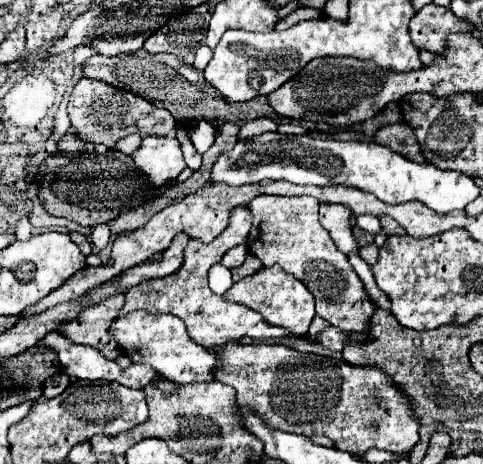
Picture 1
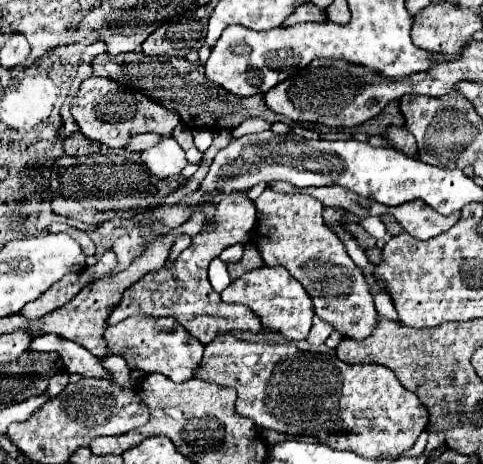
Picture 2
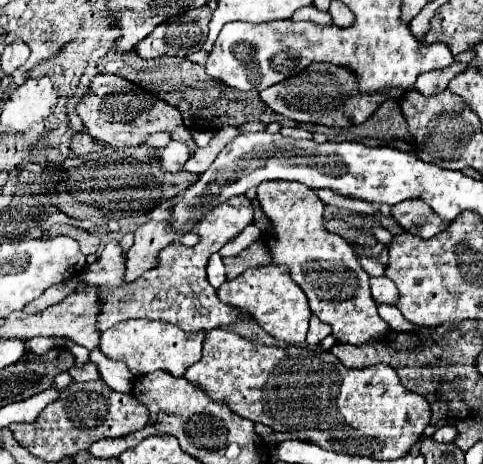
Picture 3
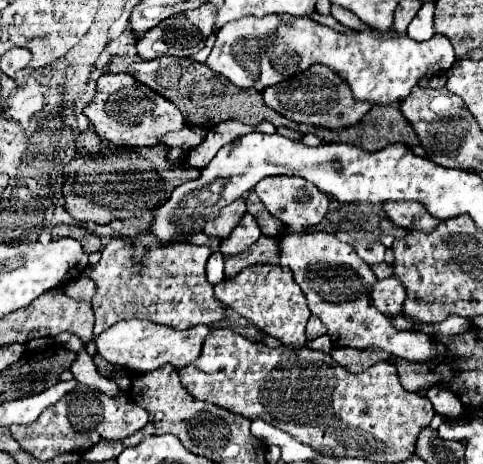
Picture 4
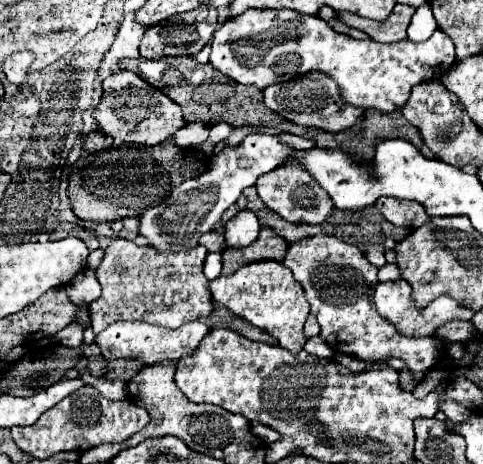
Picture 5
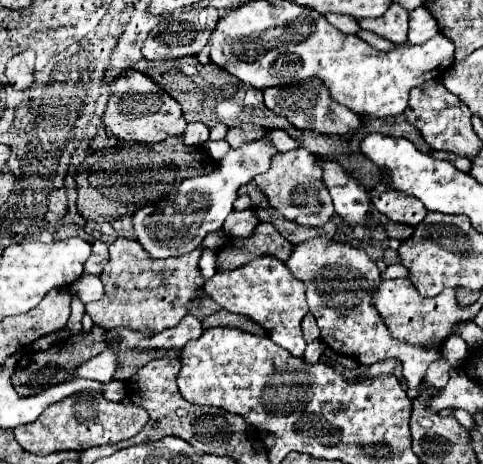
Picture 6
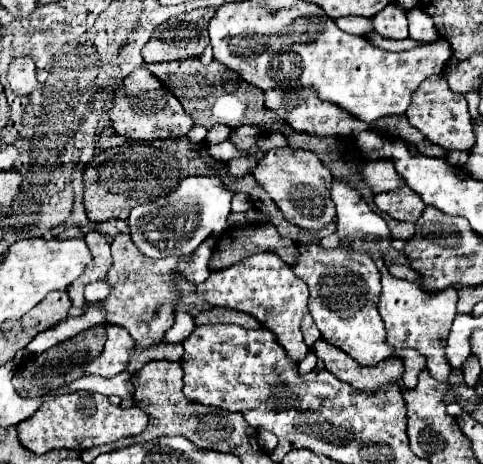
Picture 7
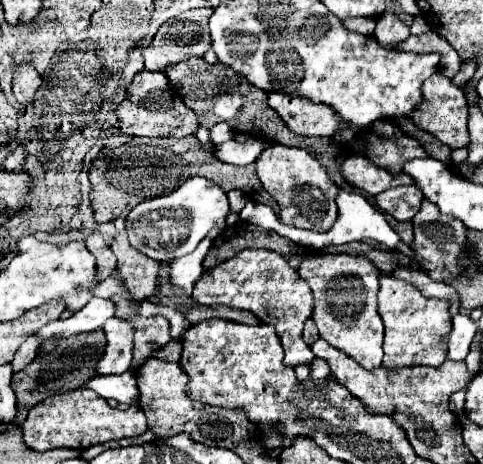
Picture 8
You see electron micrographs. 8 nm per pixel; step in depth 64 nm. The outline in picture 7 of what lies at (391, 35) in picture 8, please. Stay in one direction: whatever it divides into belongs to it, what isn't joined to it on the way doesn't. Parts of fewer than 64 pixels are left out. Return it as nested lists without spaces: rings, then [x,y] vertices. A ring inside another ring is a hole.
[[[388,4],[378,16],[370,18],[372,28],[390,40],[404,40],[408,38],[408,22],[406,12],[394,4]]]

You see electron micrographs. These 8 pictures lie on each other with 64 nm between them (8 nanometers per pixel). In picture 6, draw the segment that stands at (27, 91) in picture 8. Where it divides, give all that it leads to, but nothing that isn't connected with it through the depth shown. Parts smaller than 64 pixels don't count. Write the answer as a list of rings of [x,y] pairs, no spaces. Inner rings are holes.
[[[26,50],[26,52],[20,52],[14,58],[10,58],[4,74],[14,90],[30,88],[34,82],[34,76],[32,76],[34,74],[34,52]]]

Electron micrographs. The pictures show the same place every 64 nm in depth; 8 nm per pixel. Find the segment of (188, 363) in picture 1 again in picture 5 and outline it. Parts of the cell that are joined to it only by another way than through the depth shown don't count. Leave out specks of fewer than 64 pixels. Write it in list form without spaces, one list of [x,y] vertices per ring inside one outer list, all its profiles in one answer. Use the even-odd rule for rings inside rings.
[[[118,321],[106,328],[104,332],[100,332],[94,342],[100,346],[100,352],[106,360],[118,360],[118,358],[126,358],[126,360],[138,360],[144,366],[152,366],[164,360],[180,360],[184,356],[190,356],[196,352],[200,340],[206,336],[210,328],[200,322],[188,322],[184,326],[177,329],[167,329],[164,327],[153,326],[142,322]]]

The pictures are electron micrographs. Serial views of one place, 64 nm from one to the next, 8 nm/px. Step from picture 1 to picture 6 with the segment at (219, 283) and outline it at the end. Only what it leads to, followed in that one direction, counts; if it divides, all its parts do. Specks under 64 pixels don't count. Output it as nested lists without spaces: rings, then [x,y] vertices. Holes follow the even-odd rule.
[[[204,250],[204,256],[200,258],[200,272],[206,280],[212,278],[218,272],[216,270],[216,252],[214,250]]]

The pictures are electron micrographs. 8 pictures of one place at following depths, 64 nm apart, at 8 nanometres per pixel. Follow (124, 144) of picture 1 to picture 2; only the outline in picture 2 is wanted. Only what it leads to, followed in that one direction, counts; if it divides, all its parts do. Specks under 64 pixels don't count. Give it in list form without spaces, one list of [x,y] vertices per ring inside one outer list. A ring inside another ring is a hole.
[[[136,134],[130,138],[130,142],[124,146],[126,150],[144,150],[144,148],[150,148],[156,140],[160,140],[160,136],[156,134]]]

